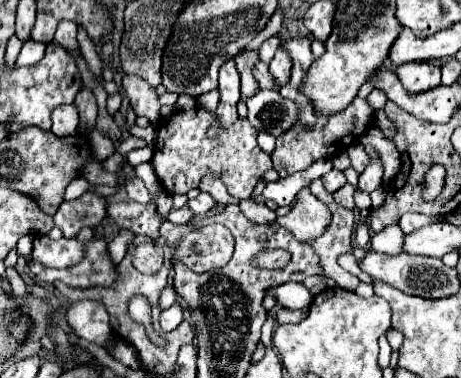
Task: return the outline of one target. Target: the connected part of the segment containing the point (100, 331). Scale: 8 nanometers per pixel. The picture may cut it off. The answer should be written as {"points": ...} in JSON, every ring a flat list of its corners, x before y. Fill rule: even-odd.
{"points":[[79,301,73,303,67,311,67,321,73,331,95,345,105,347,107,341,113,337,109,327,109,315,101,303,95,301]]}

